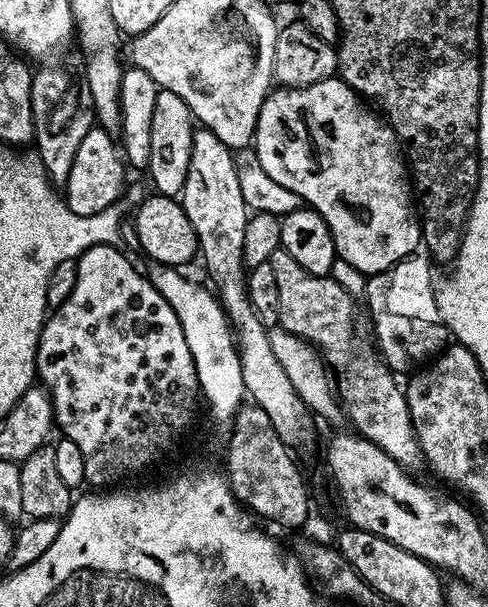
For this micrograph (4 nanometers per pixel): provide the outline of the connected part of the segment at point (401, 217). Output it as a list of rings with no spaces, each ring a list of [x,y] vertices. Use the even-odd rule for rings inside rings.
[[[338,76],[308,86],[279,87],[267,95],[261,106],[252,143],[254,153],[258,156],[259,166],[265,170],[266,176],[270,176],[270,180],[282,184],[282,188],[290,188],[290,192],[299,196],[301,203],[307,204],[311,209],[320,213],[322,220],[326,220],[326,224],[330,228],[330,236],[336,245],[338,257],[346,260],[346,264],[353,266],[362,276],[371,276],[390,269],[403,258],[407,258],[409,254],[417,253],[422,242],[420,219],[417,207],[414,205],[414,190],[409,182],[410,171],[406,165],[405,155],[402,153],[400,140],[387,121],[379,113],[372,114],[371,109],[373,110],[373,107]]]

